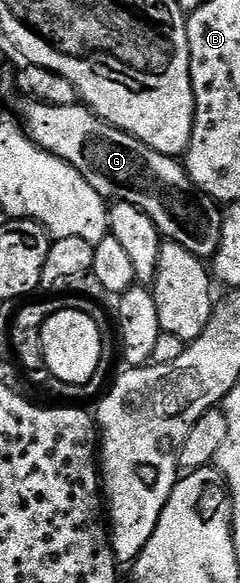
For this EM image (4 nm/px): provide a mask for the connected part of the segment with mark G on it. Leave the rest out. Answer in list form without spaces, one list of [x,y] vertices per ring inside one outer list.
[[[24,101],[20,107],[18,119],[33,143],[46,149],[50,154],[57,155],[74,169],[78,169],[78,173],[82,173],[82,177],[86,177],[86,181],[94,185],[94,189],[104,200],[129,203],[142,209],[142,213],[146,213],[146,217],[154,221],[154,225],[160,230],[165,240],[182,245],[182,249],[190,249],[190,253],[194,253],[200,259],[208,261],[215,255],[222,241],[224,212],[221,204],[208,195],[203,195],[193,185],[179,158],[150,149],[120,127],[110,125],[105,119],[99,119],[90,108],[79,102],[70,105],[54,105],[39,101]]]

